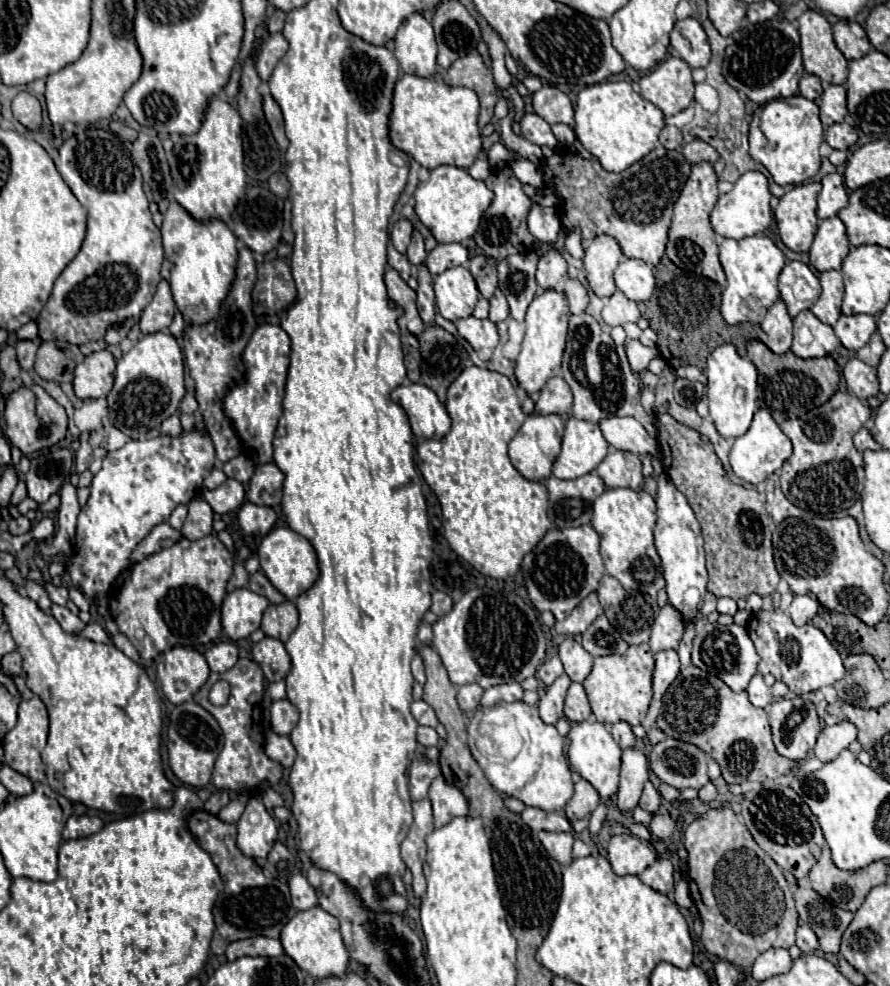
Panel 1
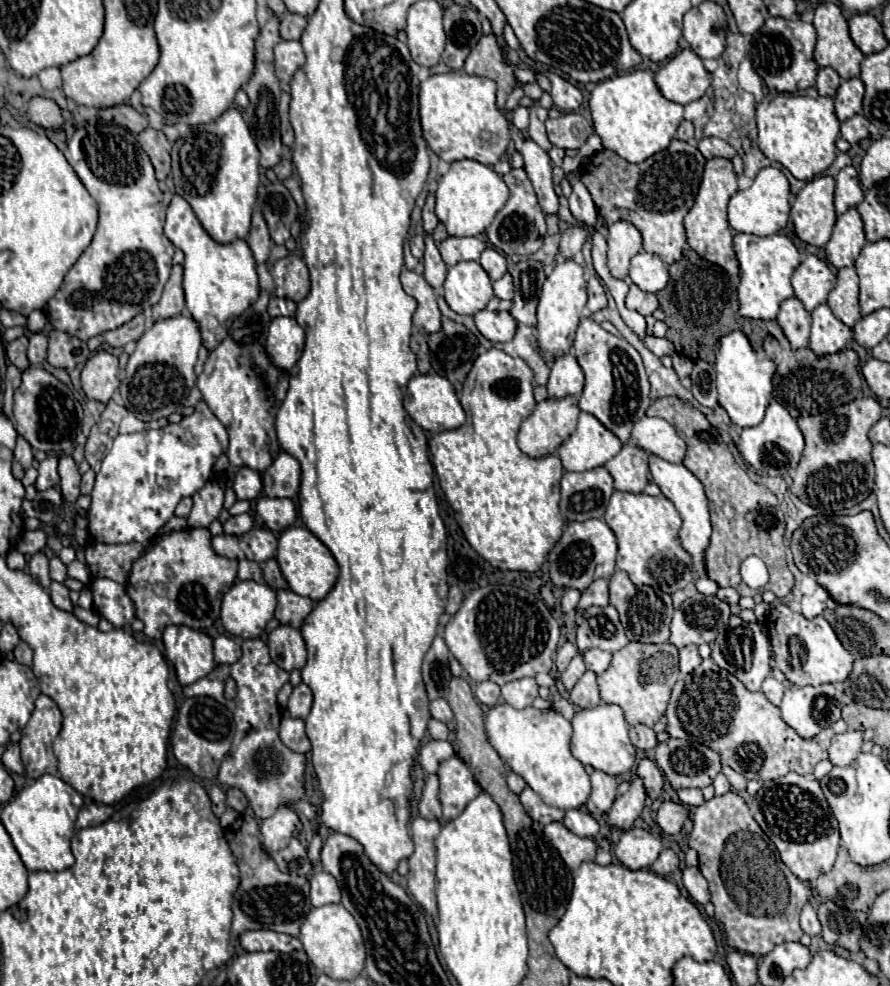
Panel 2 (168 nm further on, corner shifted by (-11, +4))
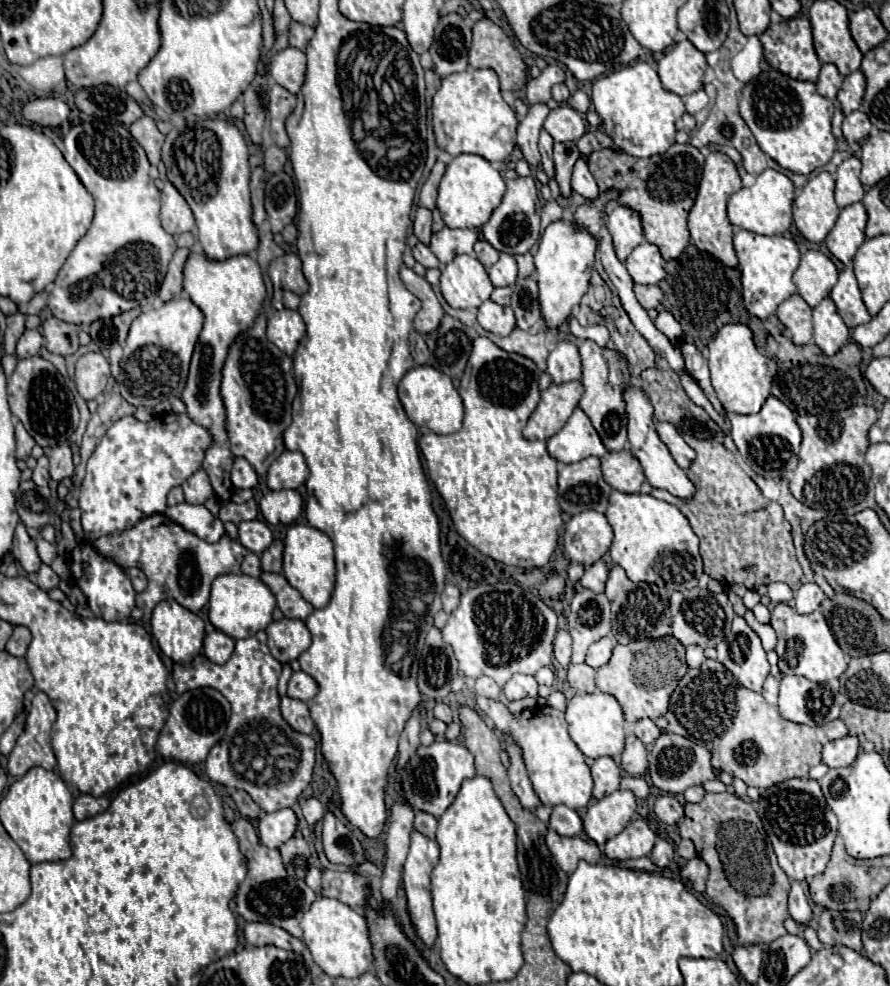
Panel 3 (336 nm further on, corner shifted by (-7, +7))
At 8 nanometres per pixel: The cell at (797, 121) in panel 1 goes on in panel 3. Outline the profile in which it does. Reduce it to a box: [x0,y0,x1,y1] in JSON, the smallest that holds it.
[740,63,836,175]

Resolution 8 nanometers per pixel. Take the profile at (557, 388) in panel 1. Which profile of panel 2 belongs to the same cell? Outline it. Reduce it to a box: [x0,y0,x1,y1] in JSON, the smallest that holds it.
[548,354,584,400]

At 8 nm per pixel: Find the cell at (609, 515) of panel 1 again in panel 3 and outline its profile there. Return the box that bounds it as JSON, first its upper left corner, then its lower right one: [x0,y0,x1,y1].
[604,491,702,593]

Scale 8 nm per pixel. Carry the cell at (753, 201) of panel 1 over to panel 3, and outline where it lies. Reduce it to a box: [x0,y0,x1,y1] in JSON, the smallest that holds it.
[728,169,794,235]

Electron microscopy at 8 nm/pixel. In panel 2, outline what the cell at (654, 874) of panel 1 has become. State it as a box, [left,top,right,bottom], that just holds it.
[652,850,680,876]

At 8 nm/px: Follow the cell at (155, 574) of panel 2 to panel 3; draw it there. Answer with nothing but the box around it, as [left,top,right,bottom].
[94,513,246,623]

